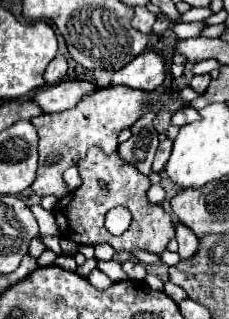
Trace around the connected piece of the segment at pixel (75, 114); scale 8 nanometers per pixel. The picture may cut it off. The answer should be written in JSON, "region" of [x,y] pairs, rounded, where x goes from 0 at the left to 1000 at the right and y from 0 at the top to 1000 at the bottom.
{"region":[[[463,273],[437,279],[428,292],[367,304],[323,342],[288,342],[262,354],[210,354],[183,367],[140,373],[140,392],[166,411],[175,448],[166,448],[166,480],[175,480],[175,505],[166,505],[166,542],[148,574],[131,580],[140,599],[166,618],[210,618],[236,611],[253,624],[288,618],[297,580],[271,561],[279,530],[297,530],[306,517],[332,517],[349,498],[376,492],[376,473],[393,461],[437,461],[454,480],[498,480],[507,455],[515,455],[515,417],[533,404],[559,404],[568,392],[585,392],[585,379],[603,379],[603,367],[629,348],[629,323],[672,323],[681,342],[734,335],[751,354],[795,335],[795,317],[760,317],[760,304],[742,304],[716,285],[672,285],[672,292],[620,292],[568,273]]]}

